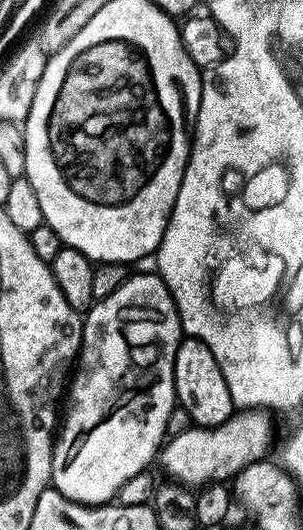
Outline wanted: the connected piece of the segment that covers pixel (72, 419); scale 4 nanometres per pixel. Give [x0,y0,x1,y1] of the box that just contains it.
[51,271,183,505]

